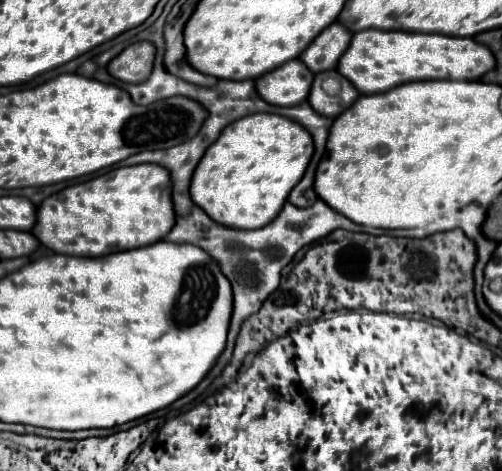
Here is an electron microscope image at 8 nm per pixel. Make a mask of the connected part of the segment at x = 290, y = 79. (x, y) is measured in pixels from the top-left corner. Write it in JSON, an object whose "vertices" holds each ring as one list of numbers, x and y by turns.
{"vertices":[[291,59,281,67,255,79,257,93,271,105,291,107,307,99,311,89,313,73,303,65,301,59]]}

